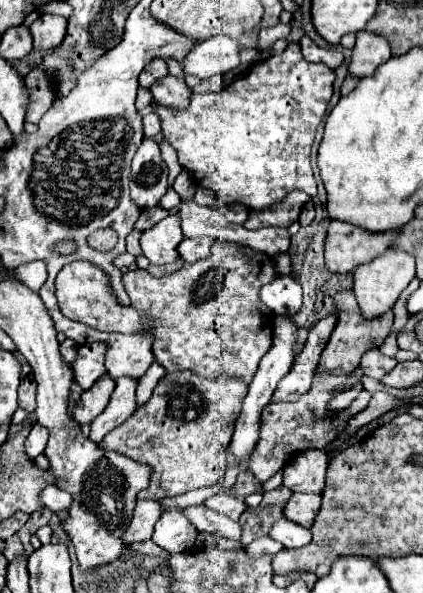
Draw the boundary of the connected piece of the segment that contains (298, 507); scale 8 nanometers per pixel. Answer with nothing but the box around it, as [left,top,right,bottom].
[284,493,320,527]

